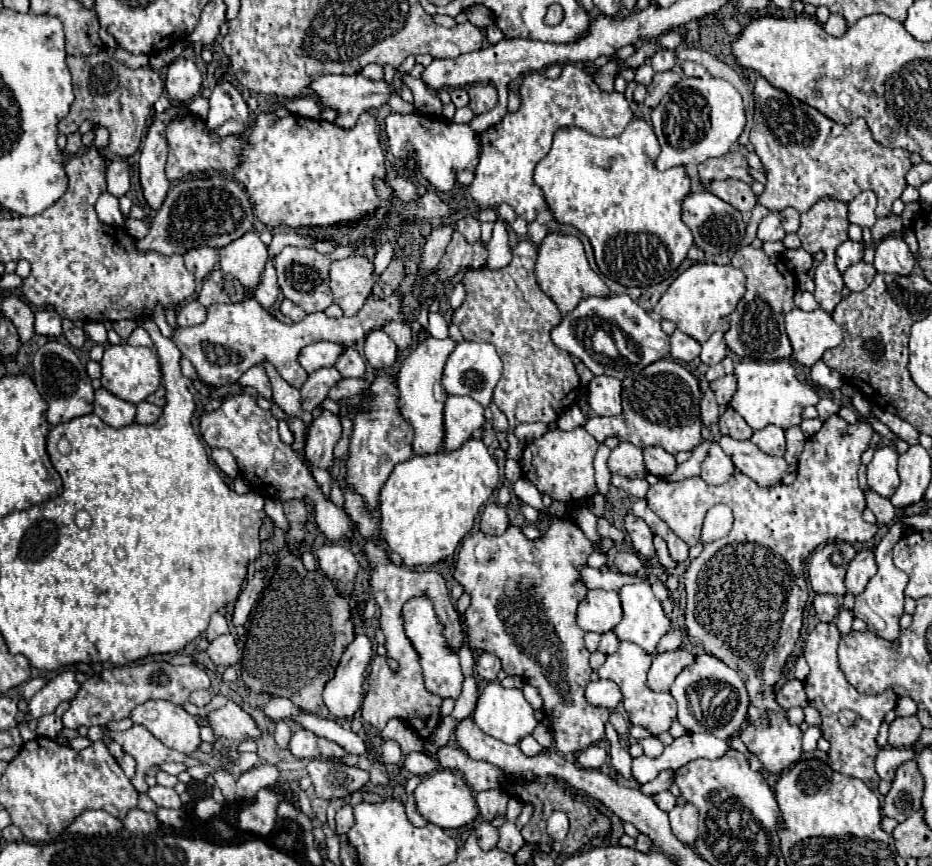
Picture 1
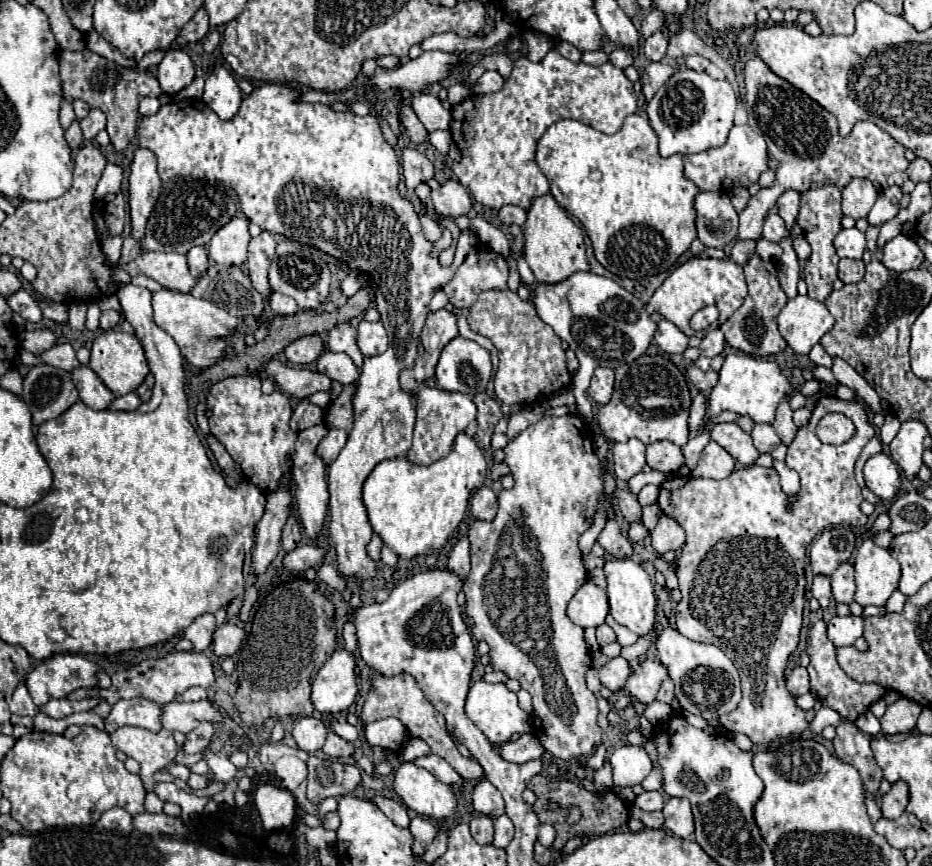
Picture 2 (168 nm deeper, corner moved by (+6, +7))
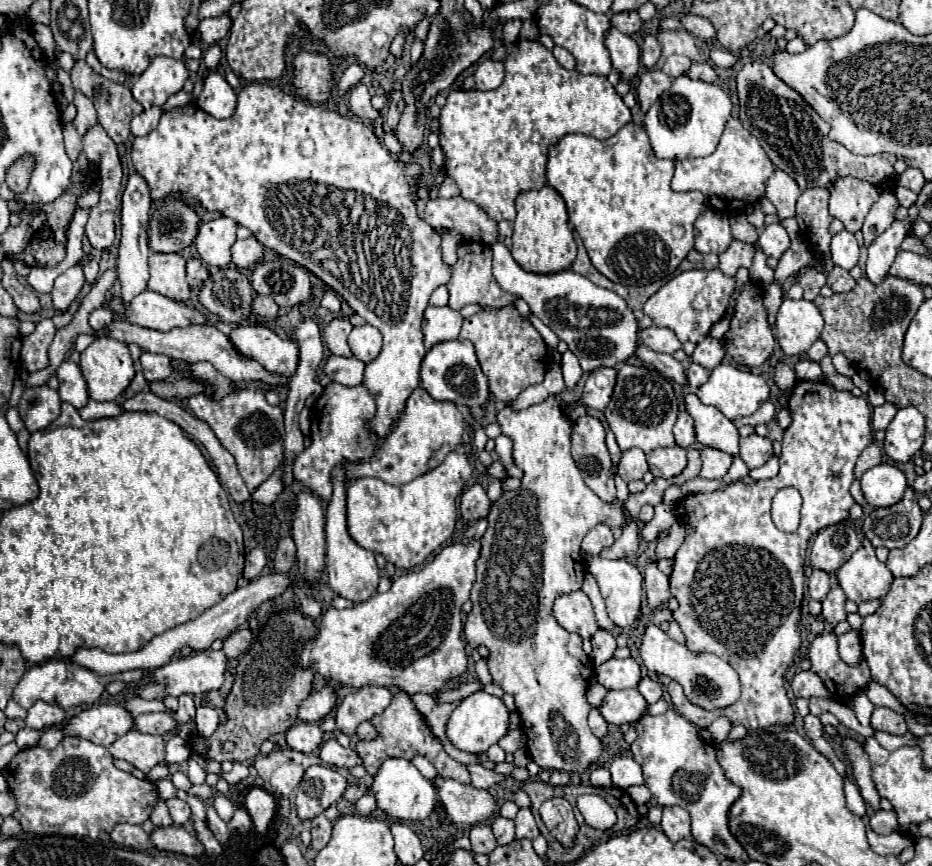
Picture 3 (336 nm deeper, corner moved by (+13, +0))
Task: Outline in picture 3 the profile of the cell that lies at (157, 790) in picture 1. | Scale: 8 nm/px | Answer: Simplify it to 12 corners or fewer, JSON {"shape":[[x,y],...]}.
{"shape":[[178,797],[166,799],[176,825],[190,821],[190,807]]}

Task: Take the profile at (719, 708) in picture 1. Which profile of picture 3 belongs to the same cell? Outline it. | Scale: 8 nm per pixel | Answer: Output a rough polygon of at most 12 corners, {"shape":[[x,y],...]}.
{"shape":[[656,625],[640,657],[706,711],[734,705],[738,675],[712,653],[690,651]]}

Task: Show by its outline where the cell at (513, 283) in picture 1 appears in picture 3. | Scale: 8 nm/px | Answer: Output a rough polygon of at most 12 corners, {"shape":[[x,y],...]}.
{"shape":[[516,311],[464,319],[490,393],[504,403],[542,383],[548,349]]}

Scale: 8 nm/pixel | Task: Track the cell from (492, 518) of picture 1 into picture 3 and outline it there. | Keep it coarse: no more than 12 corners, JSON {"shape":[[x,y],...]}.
{"shape":[[468,487],[460,497],[464,521],[488,517],[484,487]]}

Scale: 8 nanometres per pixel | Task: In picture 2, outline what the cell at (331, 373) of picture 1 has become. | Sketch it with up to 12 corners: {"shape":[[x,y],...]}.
{"shape":[[323,352],[317,372],[341,384],[359,380],[361,370],[347,354]]}

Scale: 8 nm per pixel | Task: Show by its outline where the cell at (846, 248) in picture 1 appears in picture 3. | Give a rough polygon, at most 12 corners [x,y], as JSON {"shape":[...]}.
{"shape":[[850,231],[832,237],[834,265],[852,269],[858,263],[860,247]]}

